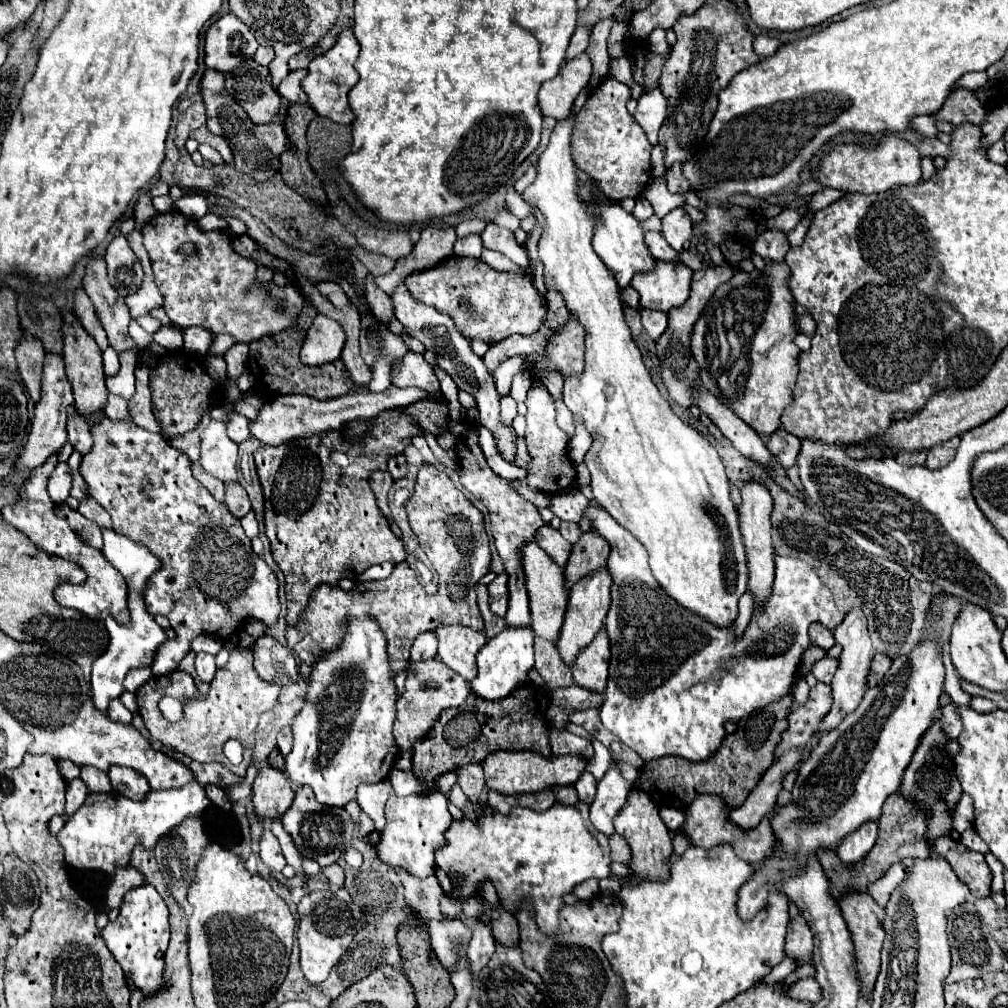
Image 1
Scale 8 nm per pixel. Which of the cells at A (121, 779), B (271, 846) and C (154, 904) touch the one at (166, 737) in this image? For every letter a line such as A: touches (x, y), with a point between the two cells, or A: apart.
A: apart
B: apart
C: apart

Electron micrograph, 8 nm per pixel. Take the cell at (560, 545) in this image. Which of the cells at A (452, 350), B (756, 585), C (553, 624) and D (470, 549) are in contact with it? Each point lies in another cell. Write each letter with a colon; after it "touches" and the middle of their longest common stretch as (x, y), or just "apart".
A: apart
B: apart
C: touches (548, 554)
D: apart

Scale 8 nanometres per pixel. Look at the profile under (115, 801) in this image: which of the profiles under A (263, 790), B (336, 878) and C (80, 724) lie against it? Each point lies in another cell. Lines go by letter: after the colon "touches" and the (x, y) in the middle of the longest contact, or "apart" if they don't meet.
A: apart
B: apart
C: touches (172, 788)

